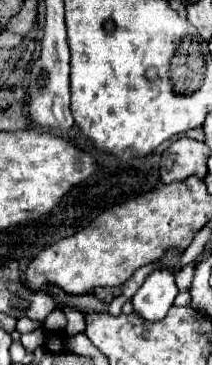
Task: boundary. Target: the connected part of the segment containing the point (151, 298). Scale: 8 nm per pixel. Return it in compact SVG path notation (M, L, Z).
M162 269L150 273L130 301L134 305L134 313L138 313L144 321L160 321L166 317L176 295L178 287L174 283L174 275Z

